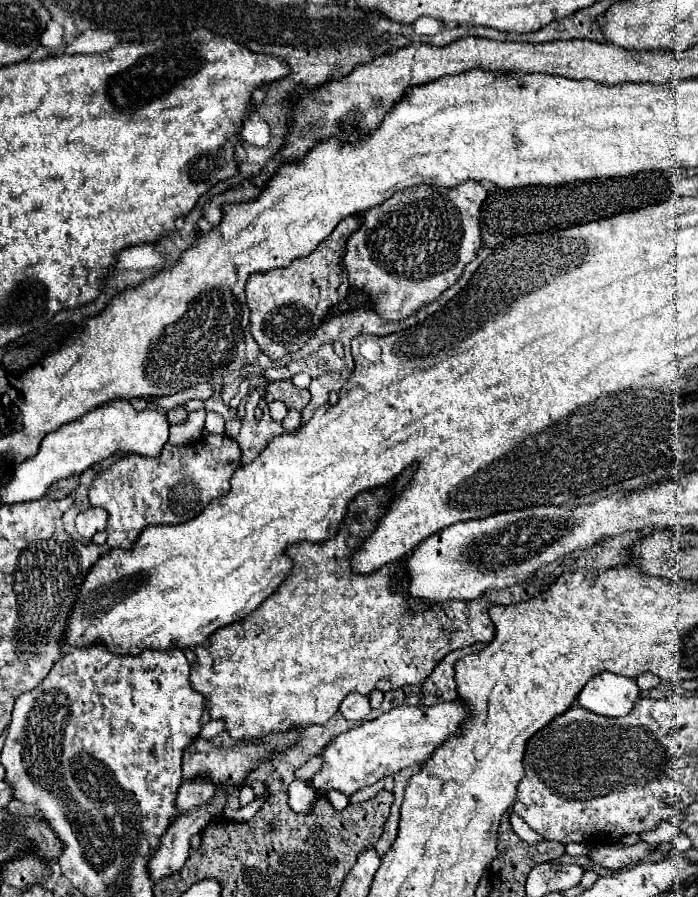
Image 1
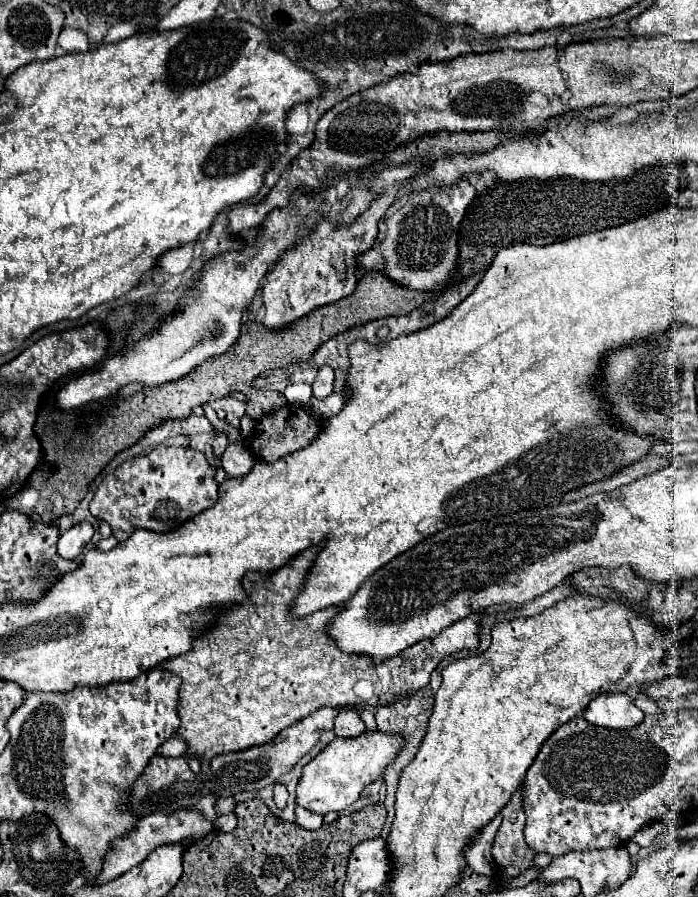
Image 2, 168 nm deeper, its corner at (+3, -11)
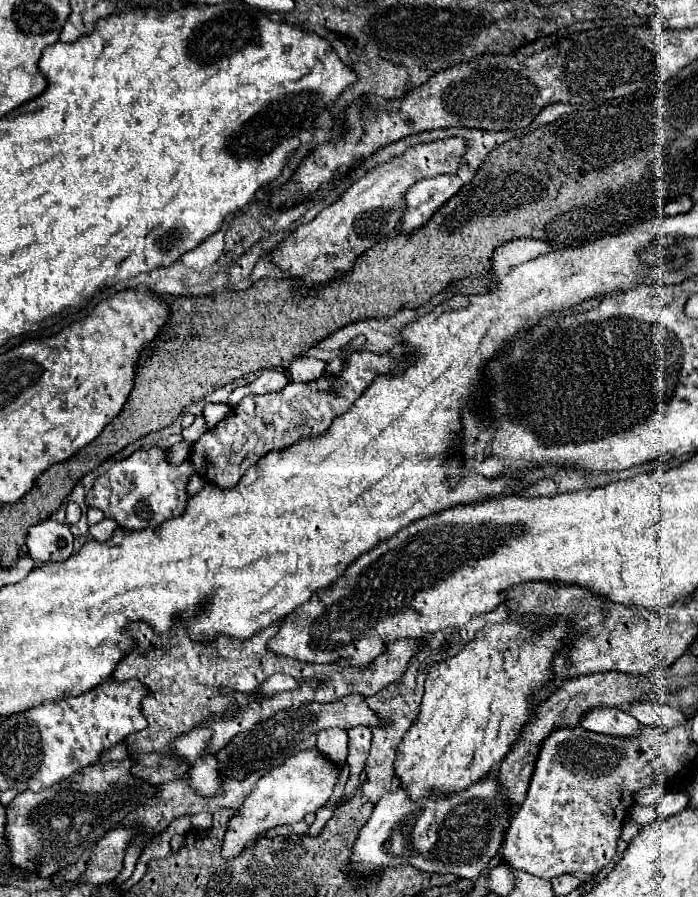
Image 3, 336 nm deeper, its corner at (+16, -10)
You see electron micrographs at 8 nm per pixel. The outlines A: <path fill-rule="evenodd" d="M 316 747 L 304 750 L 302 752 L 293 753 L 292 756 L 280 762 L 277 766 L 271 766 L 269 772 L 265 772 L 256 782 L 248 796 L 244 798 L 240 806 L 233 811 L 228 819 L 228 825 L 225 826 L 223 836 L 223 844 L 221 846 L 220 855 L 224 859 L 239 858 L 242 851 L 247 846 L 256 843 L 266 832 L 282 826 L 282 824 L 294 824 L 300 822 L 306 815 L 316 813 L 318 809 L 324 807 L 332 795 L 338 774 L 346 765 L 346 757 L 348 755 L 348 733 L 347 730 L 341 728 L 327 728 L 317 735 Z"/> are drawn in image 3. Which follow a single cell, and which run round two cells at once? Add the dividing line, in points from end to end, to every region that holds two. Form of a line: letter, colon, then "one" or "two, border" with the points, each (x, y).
A: two, border (314, 747), (333, 764), (342, 767)

